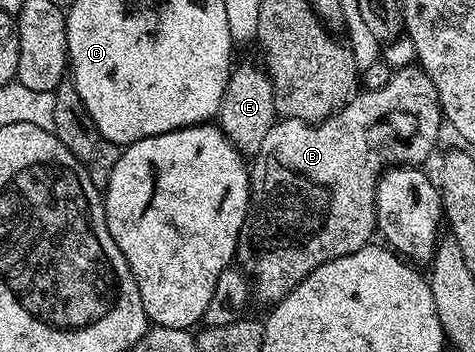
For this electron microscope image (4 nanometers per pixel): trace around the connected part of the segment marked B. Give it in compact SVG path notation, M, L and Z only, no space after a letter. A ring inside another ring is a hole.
M419 65L404 66L393 73L388 83L383 84L377 90L367 90L357 93L348 99L348 103L336 113L324 119L323 122L315 124L303 122L297 118L280 118L266 132L266 140L262 140L262 148L258 151L250 162L250 189L248 191L248 211L244 217L242 228L238 232L236 241L235 265L246 275L251 293L260 302L275 304L281 302L283 298L291 292L314 268L322 268L330 260L338 260L342 256L350 256L358 252L364 246L373 241L376 229L376 185L380 182L380 176L387 166L395 168L397 166L407 166L409 168L419 167L420 162L424 162L432 154L432 149L437 149L437 137L442 123L442 111L440 109L440 97L430 80L430 76L425 70L421 70Z

